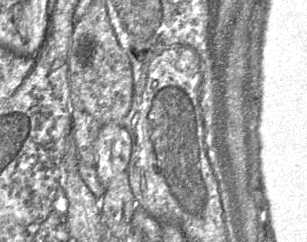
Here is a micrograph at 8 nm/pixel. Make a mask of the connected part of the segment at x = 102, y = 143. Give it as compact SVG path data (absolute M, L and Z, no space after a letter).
M109 123L100 129L94 143L94 166L104 187L127 170L131 151L132 139L123 125Z

